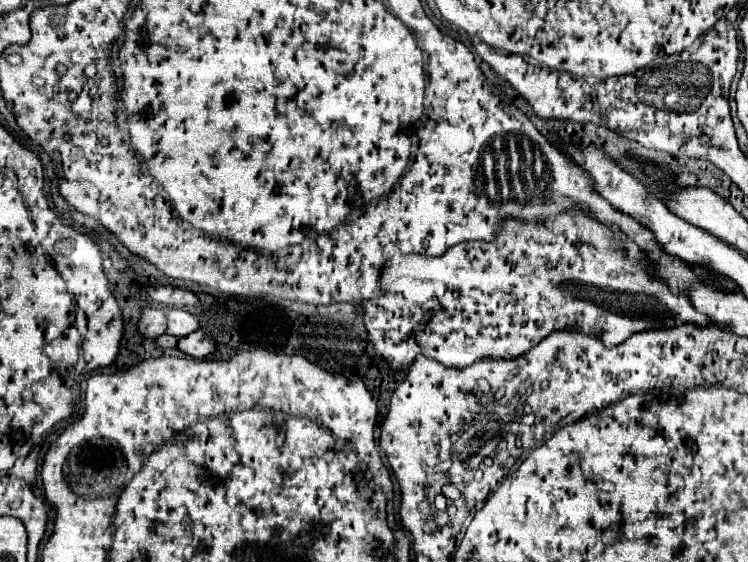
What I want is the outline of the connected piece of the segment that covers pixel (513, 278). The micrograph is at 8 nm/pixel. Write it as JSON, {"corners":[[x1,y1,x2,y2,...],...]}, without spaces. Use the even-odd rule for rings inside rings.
{"corners":[[582,208,568,212,568,214,560,214,560,216,550,216,538,224,516,224,516,222,524,222,518,218,504,218,498,224,498,234,496,234,496,242,462,242,462,244,454,244,450,246,450,250,446,250,442,256,424,256,424,254,412,254,412,256,394,256,390,260,386,260,386,264,382,266,382,274,380,274,380,288,382,294,378,298,372,300,362,300,362,308,364,308,364,326,368,332,368,340,374,344,374,352,388,362,392,372,402,372,408,370,414,356,422,354,426,358,432,358,436,362,440,362,442,366,448,368,466,368,482,358,518,358,522,354,526,354,532,346,536,346,542,338,546,338,548,334,556,332,556,330,578,330,582,334,590,334,590,336,598,336,602,338,606,348,614,348,618,344,622,344,624,340,628,340,632,334,636,332,644,332,644,330,658,330,658,328,674,328,674,326,682,326,682,324,694,324,694,326,718,326,718,328,728,328,728,324,720,326,718,322,714,322,710,316,700,314,698,310,694,310,692,302,688,300,686,294,674,294,666,282,658,280,654,274,654,266,648,258,648,254,640,254,640,246,630,240,622,230,618,230,618,226,606,226,594,218,588,216,588,212],[500,226,510,226,506,232,500,232],[534,226,566,226,566,246,556,244,556,242,546,242,546,236,542,236,538,230,534,230]]}

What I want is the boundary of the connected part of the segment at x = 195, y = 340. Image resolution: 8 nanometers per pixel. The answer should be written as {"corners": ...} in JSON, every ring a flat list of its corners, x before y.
{"corners":[[198,330,198,332,192,332,190,336,180,338,178,350,188,354,188,356,192,356,192,358,202,360,202,358,206,358,206,356,216,352,216,342,214,342,212,336,208,336,202,330]]}

